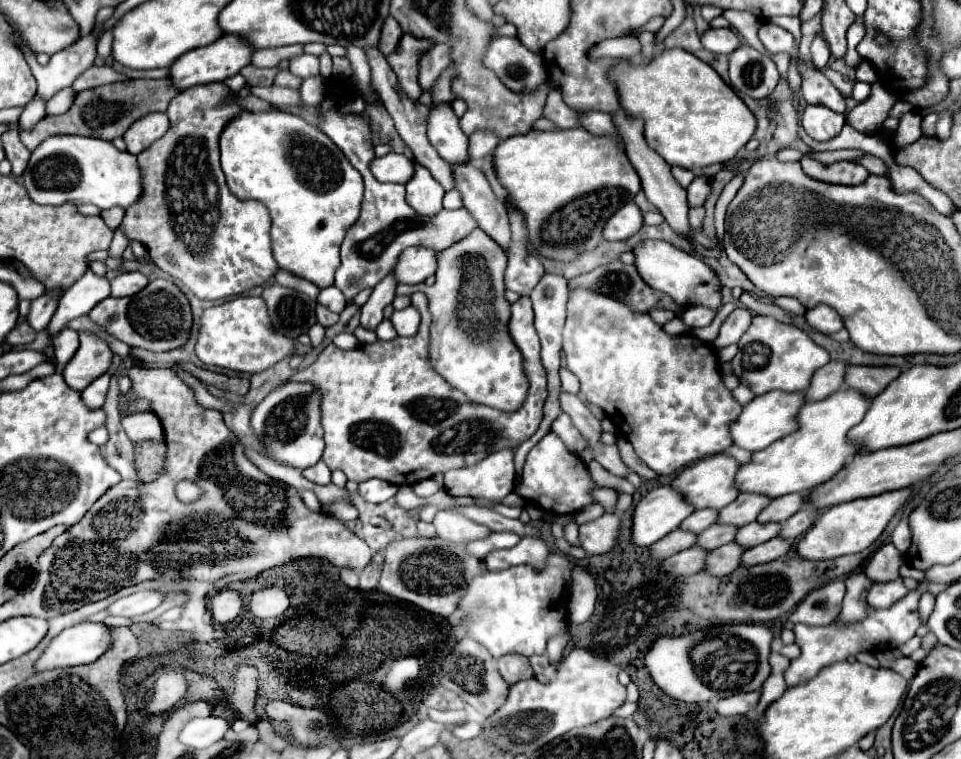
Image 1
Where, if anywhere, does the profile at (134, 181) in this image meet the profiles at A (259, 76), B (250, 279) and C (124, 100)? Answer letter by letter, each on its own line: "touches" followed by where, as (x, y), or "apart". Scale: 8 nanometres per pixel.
A: apart
B: touches (142, 181)
C: touches (70, 134)

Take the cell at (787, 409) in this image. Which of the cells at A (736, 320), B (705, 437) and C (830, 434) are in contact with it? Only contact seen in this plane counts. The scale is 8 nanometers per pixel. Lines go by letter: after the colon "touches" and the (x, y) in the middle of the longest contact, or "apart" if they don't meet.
A: apart
B: touches (728, 426)
C: touches (787, 433)

